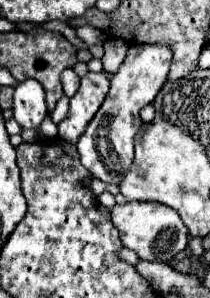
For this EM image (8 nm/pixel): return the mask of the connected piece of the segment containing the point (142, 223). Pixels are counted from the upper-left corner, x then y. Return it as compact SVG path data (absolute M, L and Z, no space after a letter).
M122 202L116 204L110 210L110 220L120 232L122 246L134 250L142 260L154 260L154 262L168 262L172 260L178 252L182 252L188 244L188 230L180 216L156 202Z

